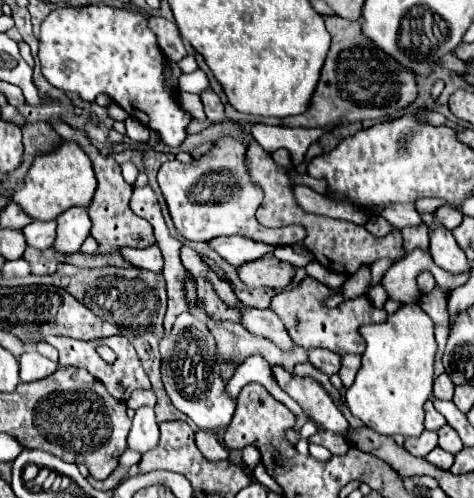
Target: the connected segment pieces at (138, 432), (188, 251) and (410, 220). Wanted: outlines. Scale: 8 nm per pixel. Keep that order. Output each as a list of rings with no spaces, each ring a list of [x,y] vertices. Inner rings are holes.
[[[139,408],[133,416],[133,426],[127,438],[127,448],[139,454],[153,450],[159,444],[159,428],[153,408]]]
[[[181,246],[179,256],[181,256],[181,264],[185,266],[187,272],[191,272],[195,278],[205,276],[205,260],[201,260],[201,254],[197,254],[189,246]]]
[[[389,204],[389,206],[381,206],[377,210],[397,230],[401,230],[405,226],[419,226],[423,222],[421,216],[417,214],[417,210],[413,208],[413,204]]]

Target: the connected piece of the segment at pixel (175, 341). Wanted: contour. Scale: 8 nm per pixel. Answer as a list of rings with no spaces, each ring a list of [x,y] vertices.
[[[181,314],[175,320],[173,330],[159,342],[159,350],[163,356],[161,376],[171,402],[183,414],[187,414],[197,424],[197,428],[223,432],[233,418],[235,400],[225,394],[225,382],[219,376],[215,358],[215,342],[207,326],[195,320],[191,314]]]

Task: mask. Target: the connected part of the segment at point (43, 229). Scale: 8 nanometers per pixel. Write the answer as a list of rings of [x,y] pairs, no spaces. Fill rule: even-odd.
[[[31,222],[23,230],[27,246],[33,246],[37,250],[51,248],[55,240],[55,222]]]

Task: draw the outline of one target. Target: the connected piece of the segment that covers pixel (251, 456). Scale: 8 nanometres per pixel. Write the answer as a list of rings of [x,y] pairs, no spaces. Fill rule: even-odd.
[[[245,446],[243,448],[243,462],[249,466],[249,470],[253,470],[255,468],[255,464],[259,462],[259,452],[257,452],[257,448],[255,446]]]

